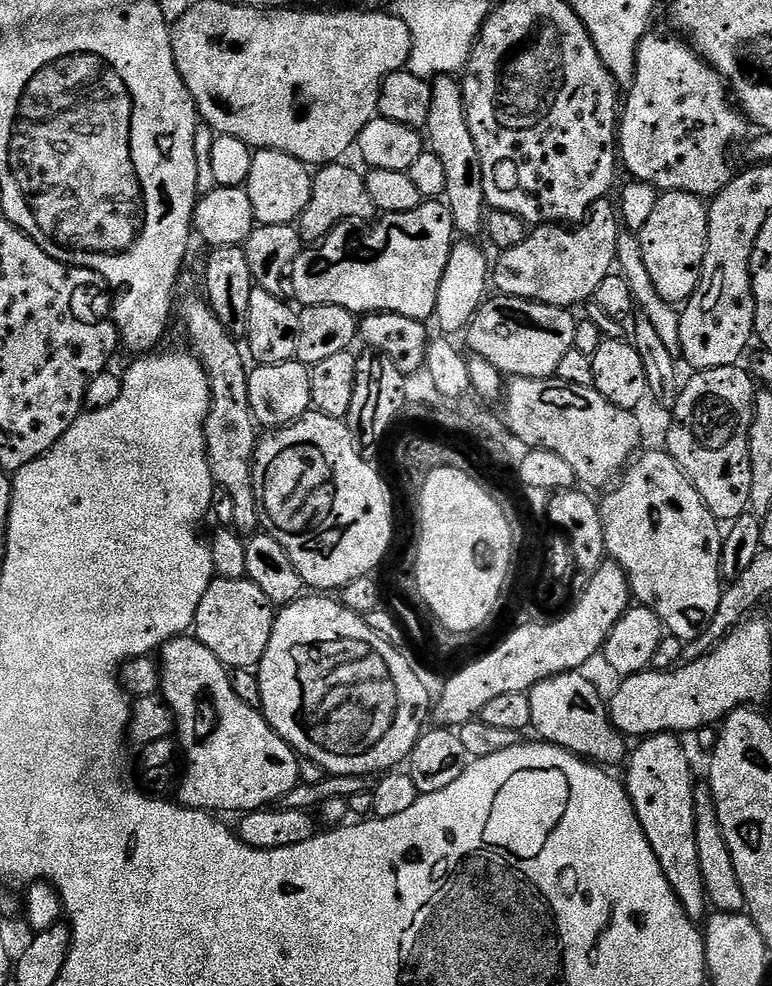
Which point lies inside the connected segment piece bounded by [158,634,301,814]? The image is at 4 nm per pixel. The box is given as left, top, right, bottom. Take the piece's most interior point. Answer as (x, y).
(237, 763)

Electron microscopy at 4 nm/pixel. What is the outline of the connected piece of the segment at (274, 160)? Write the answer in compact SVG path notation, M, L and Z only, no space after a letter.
M273 148L253 151L250 178L246 187L250 194L250 206L254 206L257 225L295 225L300 219L302 210L306 210L306 205L310 203L312 177L313 173L310 171L309 165L303 164L301 160L290 154Z

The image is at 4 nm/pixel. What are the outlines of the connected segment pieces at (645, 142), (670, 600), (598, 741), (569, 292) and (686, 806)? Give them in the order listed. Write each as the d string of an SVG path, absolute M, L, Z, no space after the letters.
M652 30L640 39L640 44L637 46L636 72L633 74L631 83L627 85L628 97L625 100L623 97L622 111L618 116L618 160L622 165L623 171L625 168L632 180L641 180L644 184L654 186L661 193L685 192L701 198L711 198L718 195L728 185L729 180L732 179L734 167L732 168L732 160L728 157L728 151L731 150L732 143L735 140L740 140L747 134L750 124L744 113L730 99L730 92L723 78L700 57L691 44L685 42L679 35L671 35L659 36L655 30Z
M667 451L648 452L642 456L623 473L624 484L618 485L605 500L599 501L606 553L626 574L633 597L643 607L656 613L671 635L685 642L696 640L710 626L718 610L722 591L722 528L702 502L696 487L689 482Z
M579 671L564 672L561 676L551 676L542 682L538 682L527 691L530 702L530 718L532 719L531 731L537 732L539 739L545 744L557 744L560 748L579 756L597 766L609 766L608 764L625 763L630 748L625 737L612 725L612 719L608 717L608 706L605 697L600 697L600 692L587 680L580 676Z
M605 198L592 205L586 219L575 226L542 224L533 227L519 246L503 249L490 272L495 291L569 310L575 309L575 304L591 301L602 278L613 275L617 267L616 247L622 225L610 201Z
M670 732L643 737L637 743L640 745L633 747L627 757L626 787L630 802L638 814L638 822L646 834L646 842L650 842L654 858L658 858L662 874L666 874L666 882L670 882L689 918L700 922L705 919L710 905L702 882L702 866L698 862L696 845L694 794L698 784L692 781L692 764L680 740L679 735Z

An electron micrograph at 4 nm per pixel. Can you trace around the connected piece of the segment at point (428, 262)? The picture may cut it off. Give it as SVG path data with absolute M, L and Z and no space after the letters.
M436 198L425 199L414 210L381 215L371 226L360 227L352 222L340 224L325 240L305 247L298 254L290 277L291 295L296 295L295 303L305 308L342 306L357 314L393 312L406 318L431 321L436 315L438 286L442 274L446 274L446 262L450 262L457 236L447 203Z

